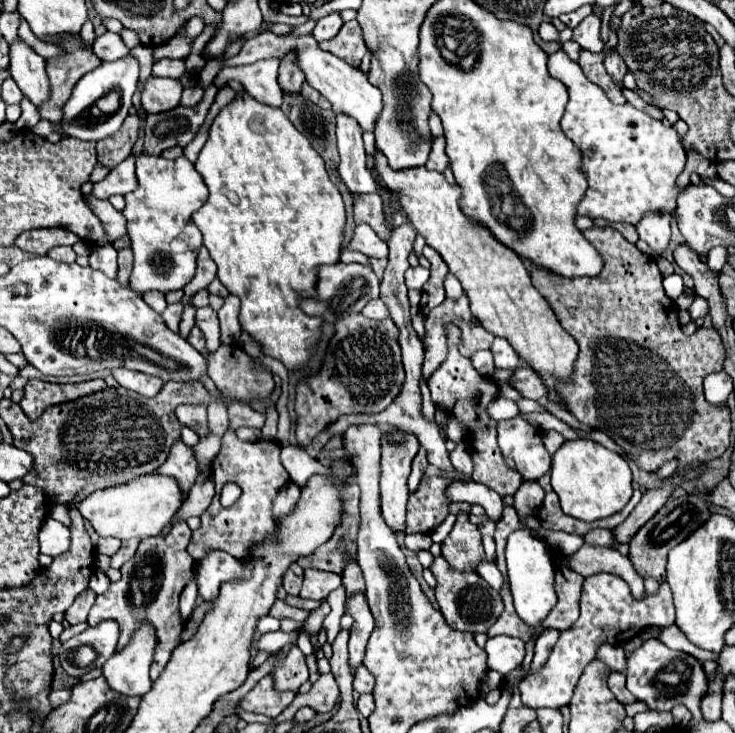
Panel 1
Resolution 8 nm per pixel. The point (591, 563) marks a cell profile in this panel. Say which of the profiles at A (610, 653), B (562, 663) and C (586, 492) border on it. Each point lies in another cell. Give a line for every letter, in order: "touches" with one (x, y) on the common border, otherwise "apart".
A: apart
B: touches (623, 578)
C: apart

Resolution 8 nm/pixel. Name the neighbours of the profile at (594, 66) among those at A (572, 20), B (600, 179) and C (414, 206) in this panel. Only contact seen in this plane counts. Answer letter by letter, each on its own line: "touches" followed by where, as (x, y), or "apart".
A: apart
B: touches (585, 74)
C: apart

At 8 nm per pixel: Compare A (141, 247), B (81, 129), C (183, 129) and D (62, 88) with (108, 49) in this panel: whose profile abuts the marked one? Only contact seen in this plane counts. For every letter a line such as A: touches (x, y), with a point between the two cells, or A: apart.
A: apart
B: touches (114, 60)
C: apart
D: touches (95, 53)

